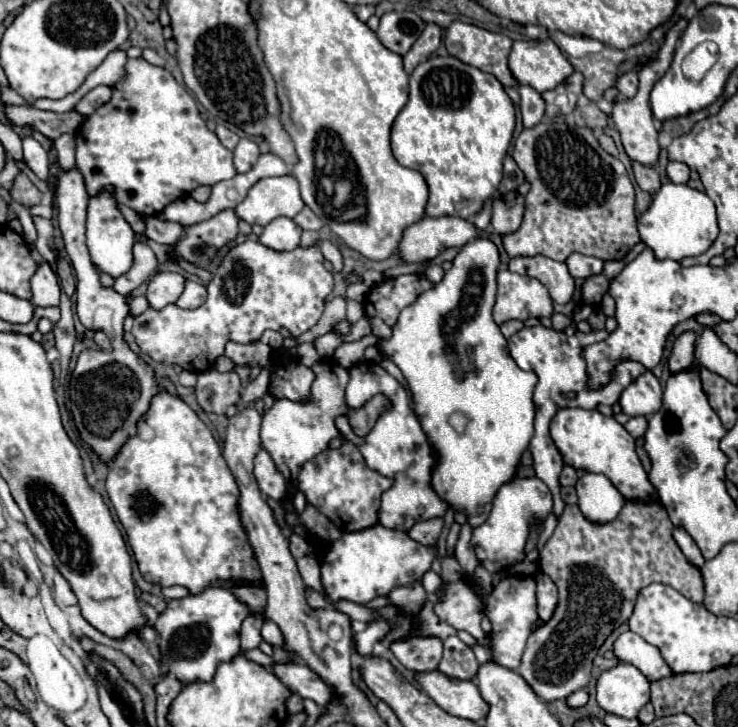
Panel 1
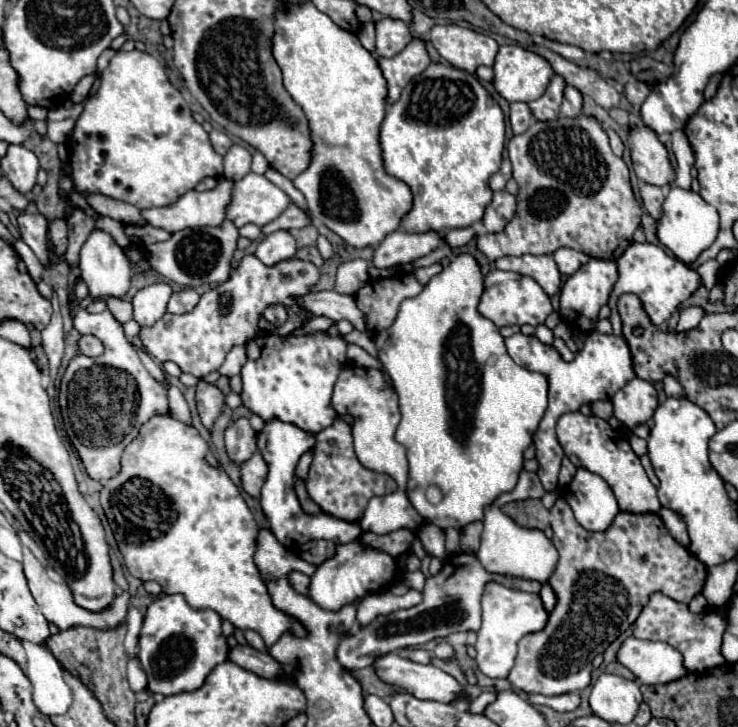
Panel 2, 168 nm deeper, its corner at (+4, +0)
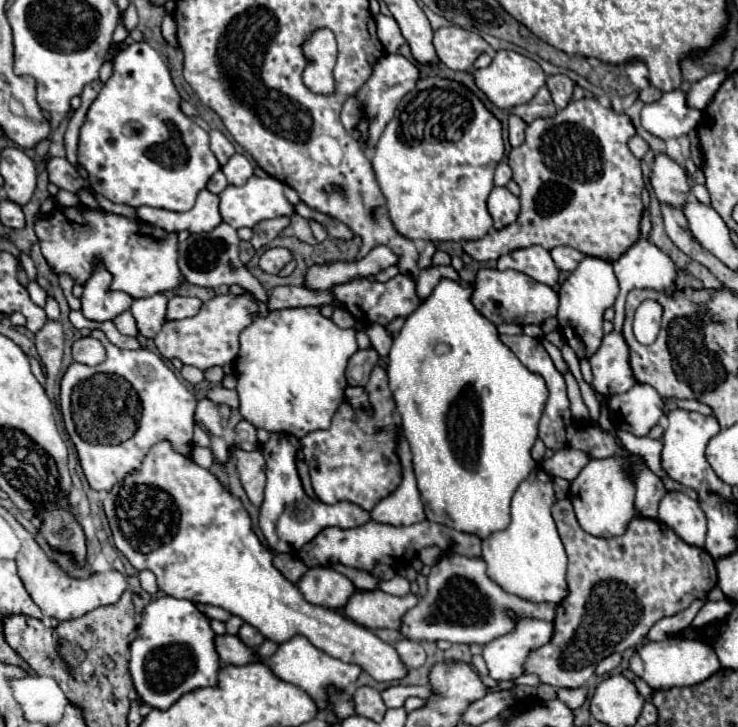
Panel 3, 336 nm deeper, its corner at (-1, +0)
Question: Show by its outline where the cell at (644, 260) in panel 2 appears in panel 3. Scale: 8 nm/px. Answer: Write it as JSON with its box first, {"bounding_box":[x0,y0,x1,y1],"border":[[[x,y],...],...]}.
{"bounding_box":[612,239,676,331],"border":[[[638,239],[618,261],[612,263],[614,265],[614,273],[618,277],[620,283],[620,293],[616,297],[614,303],[614,331],[622,331],[622,323],[624,323],[624,303],[626,303],[626,295],[632,289],[656,289],[660,293],[668,293],[668,297],[676,291],[676,267],[674,261],[670,259],[668,253],[660,251],[656,245],[652,245],[648,239]]]}

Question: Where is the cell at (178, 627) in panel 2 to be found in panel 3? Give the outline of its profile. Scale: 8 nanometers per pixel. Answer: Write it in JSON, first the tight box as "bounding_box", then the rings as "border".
{"bounding_box":[130,595,220,709],"border":[[[168,595],[152,601],[142,613],[136,639],[130,643],[130,675],[140,701],[156,709],[168,709],[188,691],[214,687],[220,669],[214,637],[210,619],[192,601]]]}

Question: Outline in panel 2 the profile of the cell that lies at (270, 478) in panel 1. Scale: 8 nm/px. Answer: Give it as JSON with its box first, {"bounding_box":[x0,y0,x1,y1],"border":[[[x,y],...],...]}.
{"bounding_box":[239,453,267,499],"border":[[[261,453],[251,455],[251,459],[241,463],[239,469],[241,469],[241,485],[243,485],[245,493],[251,495],[253,499],[259,499],[261,487],[267,477],[267,463],[263,461]]]}

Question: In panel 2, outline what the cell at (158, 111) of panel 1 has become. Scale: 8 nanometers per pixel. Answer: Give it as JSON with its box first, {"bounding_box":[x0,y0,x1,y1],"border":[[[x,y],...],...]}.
{"bounding_box":[69,51,223,209],"border":[[[117,51],[117,55],[111,59],[111,63],[107,65],[107,69],[101,73],[101,85],[99,89],[93,93],[93,97],[89,97],[83,105],[83,113],[79,115],[77,123],[75,123],[75,129],[71,133],[71,139],[69,139],[69,149],[71,149],[71,169],[73,169],[73,183],[75,183],[75,189],[79,193],[103,193],[107,197],[113,197],[113,199],[119,199],[119,201],[125,201],[125,203],[131,203],[135,205],[137,209],[149,209],[149,207],[165,207],[165,205],[173,205],[181,195],[185,195],[187,191],[195,189],[195,185],[205,179],[205,177],[221,177],[223,175],[223,157],[219,157],[215,153],[215,149],[211,149],[211,141],[209,141],[209,135],[205,133],[205,129],[191,117],[191,109],[189,105],[185,103],[185,99],[181,97],[181,93],[169,83],[167,75],[165,75],[165,69],[161,67],[161,63],[145,53],[145,51]]]}

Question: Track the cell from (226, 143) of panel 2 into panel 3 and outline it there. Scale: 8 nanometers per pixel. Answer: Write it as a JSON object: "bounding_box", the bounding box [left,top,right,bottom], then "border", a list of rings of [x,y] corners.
{"bounding_box":[210,129,234,165],"border":[[[216,129],[210,131],[210,149],[216,155],[216,159],[220,161],[220,165],[224,165],[234,155],[234,145],[228,141],[228,137],[224,137]]]}

